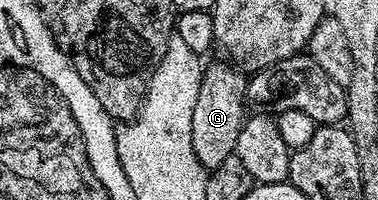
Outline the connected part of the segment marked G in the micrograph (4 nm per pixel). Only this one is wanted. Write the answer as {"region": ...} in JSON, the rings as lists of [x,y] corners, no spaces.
{"region":[[[219,61],[205,69],[204,79],[198,88],[198,104],[194,104],[194,121],[190,132],[191,139],[194,140],[194,156],[198,156],[207,171],[218,168],[222,160],[235,155],[238,132],[242,132],[246,121],[245,75],[227,61]]]}

